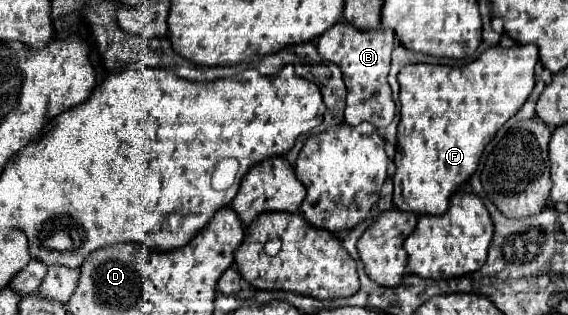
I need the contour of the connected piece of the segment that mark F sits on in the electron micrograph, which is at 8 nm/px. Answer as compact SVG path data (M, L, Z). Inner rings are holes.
M493 46L481 54L479 60L465 66L431 66L431 64L409 64L401 70L401 120L397 130L397 154L393 174L393 206L401 212L413 214L441 214L449 208L449 196L457 192L477 170L479 158L497 134L497 130L515 116L535 86L535 64L539 60L537 46Z

